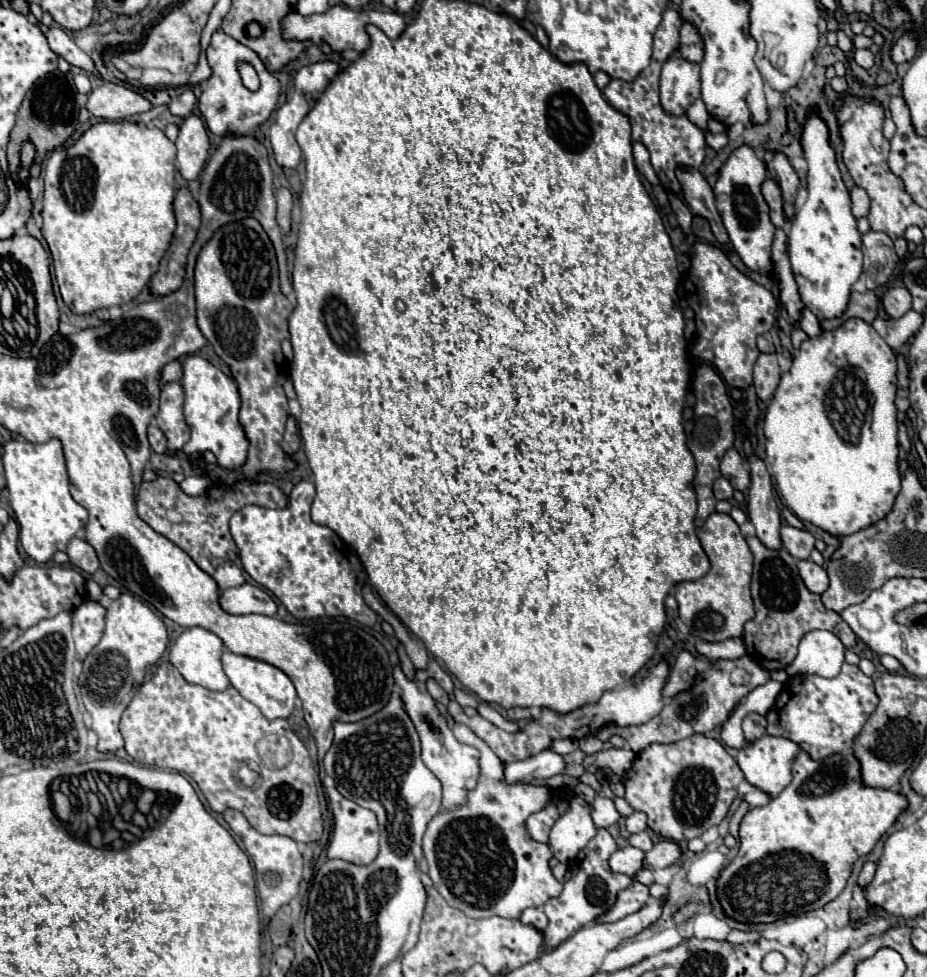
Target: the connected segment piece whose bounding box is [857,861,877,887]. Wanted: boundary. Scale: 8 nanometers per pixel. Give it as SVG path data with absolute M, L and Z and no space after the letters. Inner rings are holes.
M867 861L865 865L863 865L863 869L861 869L861 873L859 873L859 879L857 879L857 883L861 885L861 887L865 887L871 879L873 879L873 875L875 875L875 863L873 861Z

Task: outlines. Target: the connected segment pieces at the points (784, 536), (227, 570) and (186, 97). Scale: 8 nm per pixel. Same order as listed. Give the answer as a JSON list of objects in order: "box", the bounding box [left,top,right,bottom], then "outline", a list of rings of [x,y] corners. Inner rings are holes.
[{"box":[781,525,815,559],"outline":[[[791,525],[781,527],[781,543],[795,559],[809,559],[809,553],[815,549],[815,537]]]},{"box":[213,561,245,591],"outline":[[[231,561],[221,563],[221,565],[215,569],[213,579],[217,581],[217,585],[219,585],[219,589],[221,589],[221,591],[223,591],[223,589],[237,587],[237,585],[243,585],[243,583],[245,583],[241,569],[239,569],[235,563],[231,563]]]},{"box":[169,91,197,117],"outline":[[[183,91],[181,95],[173,97],[171,103],[169,103],[169,111],[177,117],[189,117],[195,109],[195,103],[197,103],[197,97],[193,95],[193,91]]]}]

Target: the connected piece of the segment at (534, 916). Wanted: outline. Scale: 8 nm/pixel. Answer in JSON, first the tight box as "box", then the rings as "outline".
{"box":[521,907,547,931],"outline":[[[531,907],[531,909],[525,909],[525,911],[523,911],[521,923],[533,925],[535,929],[543,931],[543,929],[547,927],[547,917],[545,917],[545,913],[543,913],[539,907]]]}

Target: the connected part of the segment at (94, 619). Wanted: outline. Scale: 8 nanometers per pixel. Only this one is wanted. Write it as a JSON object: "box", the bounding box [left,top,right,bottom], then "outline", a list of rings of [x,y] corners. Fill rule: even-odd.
{"box":[73,601,105,661],"outline":[[[83,601],[73,611],[73,639],[81,661],[85,661],[85,657],[93,651],[93,647],[101,639],[103,627],[105,627],[105,607],[101,603]]]}

